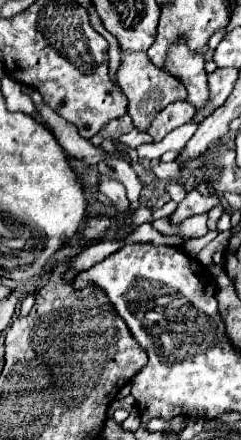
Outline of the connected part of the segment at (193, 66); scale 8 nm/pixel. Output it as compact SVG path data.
M179 43L179 45L171 47L165 69L171 75L181 79L181 83L189 91L187 101L195 109L203 109L203 105L207 105L209 89L207 89L207 73L205 73L203 53L199 53L199 51L193 53L183 43Z

